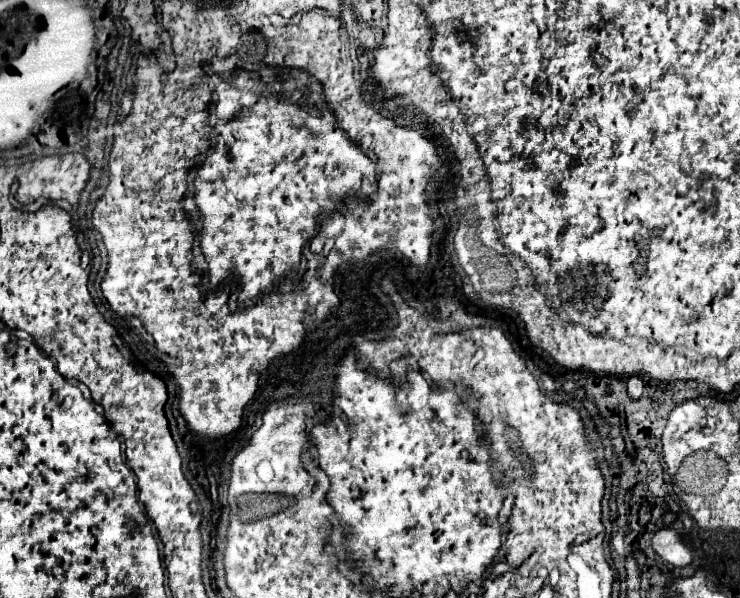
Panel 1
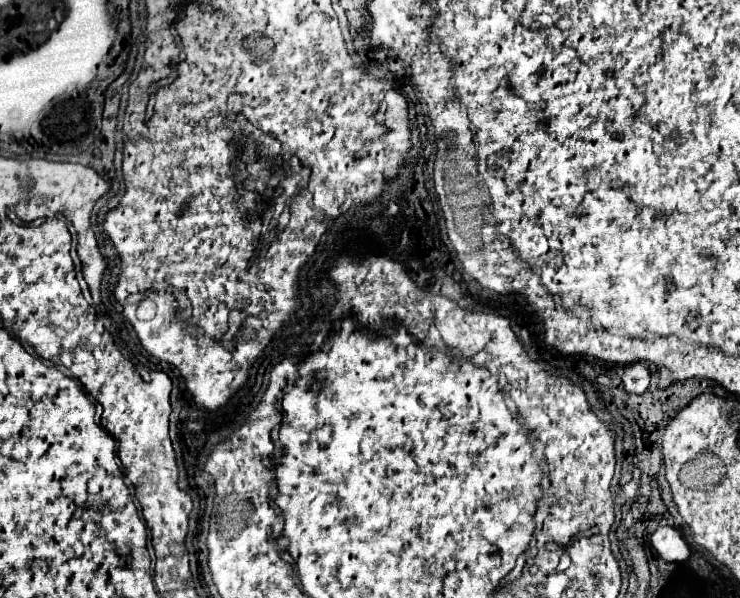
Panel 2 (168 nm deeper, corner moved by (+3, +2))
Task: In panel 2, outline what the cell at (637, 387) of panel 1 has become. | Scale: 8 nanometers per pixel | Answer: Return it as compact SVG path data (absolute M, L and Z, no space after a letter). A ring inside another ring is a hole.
M637 362L633 366L623 366L621 380L627 394L643 394L649 388L649 370L645 364Z

